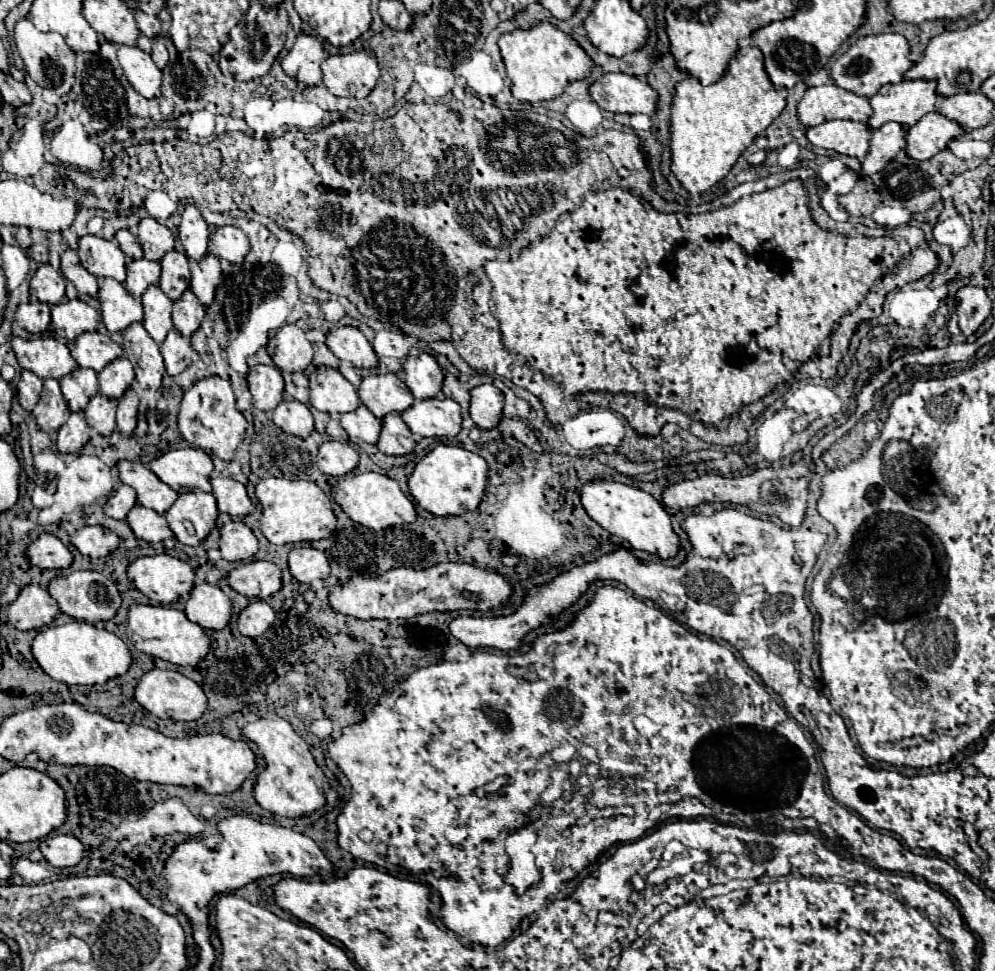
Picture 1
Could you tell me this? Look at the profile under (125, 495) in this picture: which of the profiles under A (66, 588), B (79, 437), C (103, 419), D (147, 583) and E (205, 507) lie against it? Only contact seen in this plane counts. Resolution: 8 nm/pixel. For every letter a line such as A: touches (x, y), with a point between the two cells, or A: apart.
A: apart
B: apart
C: apart
D: apart
E: apart

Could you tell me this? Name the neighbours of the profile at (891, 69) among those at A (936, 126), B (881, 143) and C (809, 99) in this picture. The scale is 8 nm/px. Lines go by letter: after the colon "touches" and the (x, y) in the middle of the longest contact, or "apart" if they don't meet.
A: apart
B: apart
C: touches (849, 90)

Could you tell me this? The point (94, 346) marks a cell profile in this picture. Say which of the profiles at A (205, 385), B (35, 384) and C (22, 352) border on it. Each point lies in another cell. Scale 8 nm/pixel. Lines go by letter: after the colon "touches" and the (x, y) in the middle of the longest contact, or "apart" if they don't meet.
A: apart
B: apart
C: touches (71, 354)

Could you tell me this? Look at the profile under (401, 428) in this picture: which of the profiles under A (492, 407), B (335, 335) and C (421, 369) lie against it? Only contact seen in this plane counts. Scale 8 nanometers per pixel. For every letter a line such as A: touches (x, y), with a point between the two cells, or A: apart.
A: apart
B: apart
C: apart

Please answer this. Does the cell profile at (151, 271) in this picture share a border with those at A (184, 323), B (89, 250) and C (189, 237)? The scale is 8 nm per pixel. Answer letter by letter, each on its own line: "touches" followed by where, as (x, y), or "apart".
A: apart
B: touches (125, 270)
C: apart

